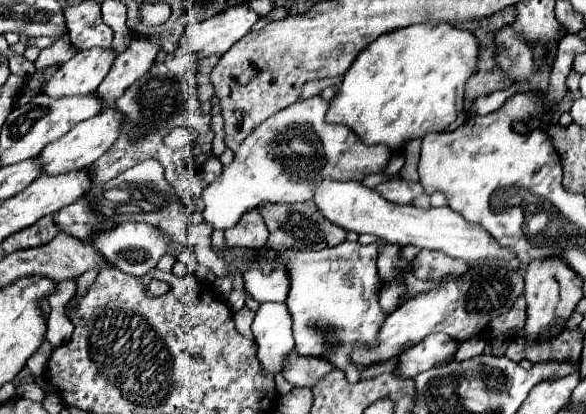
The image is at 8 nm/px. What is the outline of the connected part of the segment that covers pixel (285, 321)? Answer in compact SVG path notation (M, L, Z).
M267 302L255 314L253 336L259 346L257 360L265 376L277 376L283 372L287 356L293 350L291 316L285 304Z

